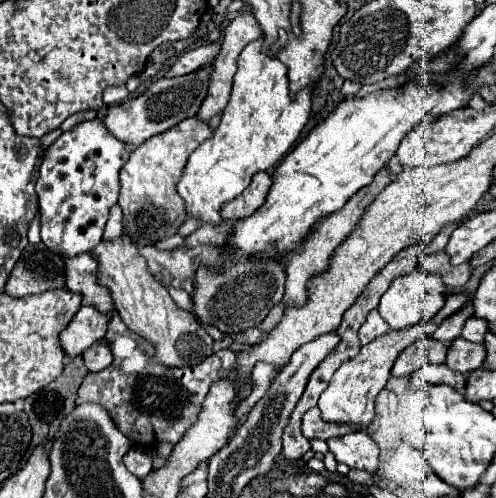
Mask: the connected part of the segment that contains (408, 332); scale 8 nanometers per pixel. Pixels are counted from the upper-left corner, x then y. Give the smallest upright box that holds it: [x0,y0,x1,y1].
[318,293,470,429]

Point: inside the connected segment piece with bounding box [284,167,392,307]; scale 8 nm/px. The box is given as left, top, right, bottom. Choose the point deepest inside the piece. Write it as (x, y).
(328, 234)

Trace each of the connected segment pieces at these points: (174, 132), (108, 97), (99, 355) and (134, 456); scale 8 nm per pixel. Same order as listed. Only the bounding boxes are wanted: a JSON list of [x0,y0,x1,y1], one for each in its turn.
[[118,117,212,245],[103,86,129,105],[82,343,114,373],[124,449,152,479]]

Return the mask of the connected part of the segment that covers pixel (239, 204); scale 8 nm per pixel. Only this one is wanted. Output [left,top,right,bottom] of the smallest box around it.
[222,173,272,219]

